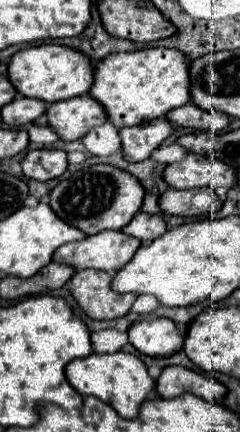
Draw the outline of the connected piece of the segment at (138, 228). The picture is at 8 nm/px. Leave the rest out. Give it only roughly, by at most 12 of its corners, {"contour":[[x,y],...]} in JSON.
{"contour":[[141,211],[123,231],[151,243],[167,231],[161,215]]}

